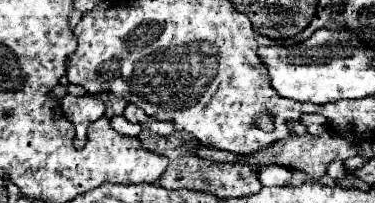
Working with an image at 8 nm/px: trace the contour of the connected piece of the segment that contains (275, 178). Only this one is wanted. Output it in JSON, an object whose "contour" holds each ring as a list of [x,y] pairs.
{"contour":[[[266,165],[266,167],[260,167],[258,179],[262,185],[268,185],[268,187],[288,185],[290,183],[290,169],[278,167],[278,165]]]}

